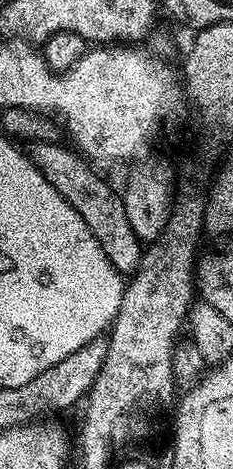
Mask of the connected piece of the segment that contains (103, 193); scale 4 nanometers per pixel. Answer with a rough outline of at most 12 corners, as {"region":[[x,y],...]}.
{"region":[[39,140],[32,163],[130,275],[142,243],[123,196],[80,153]]}

